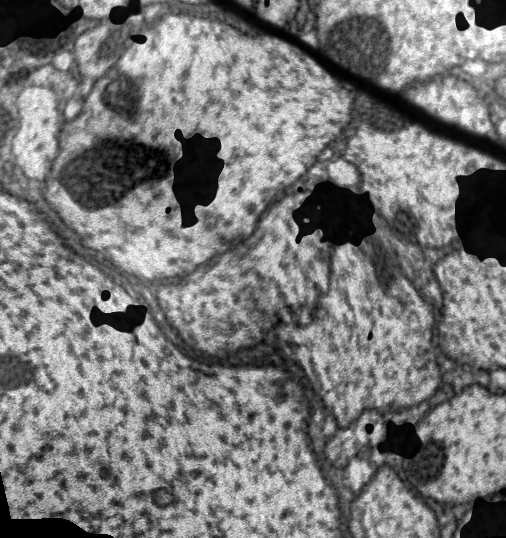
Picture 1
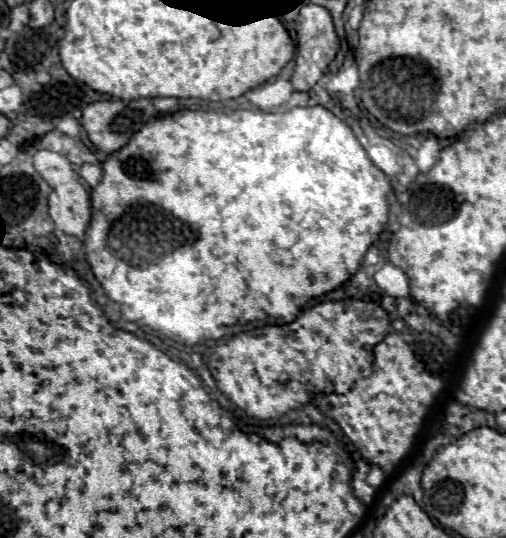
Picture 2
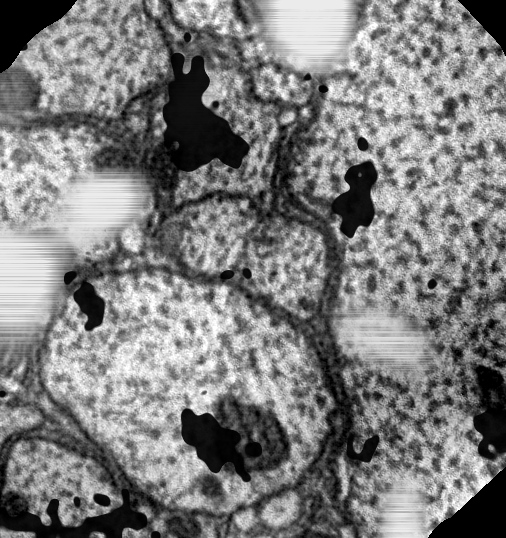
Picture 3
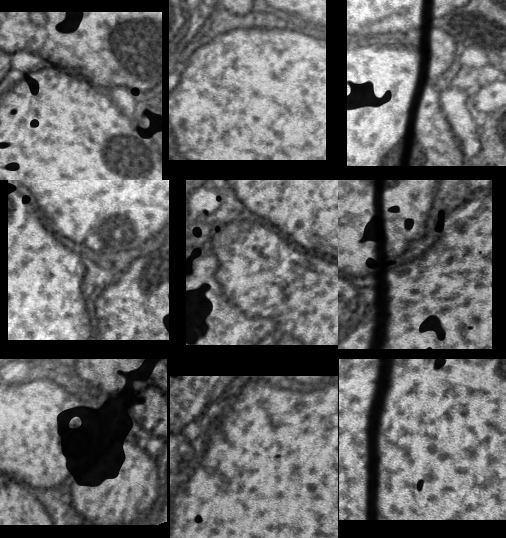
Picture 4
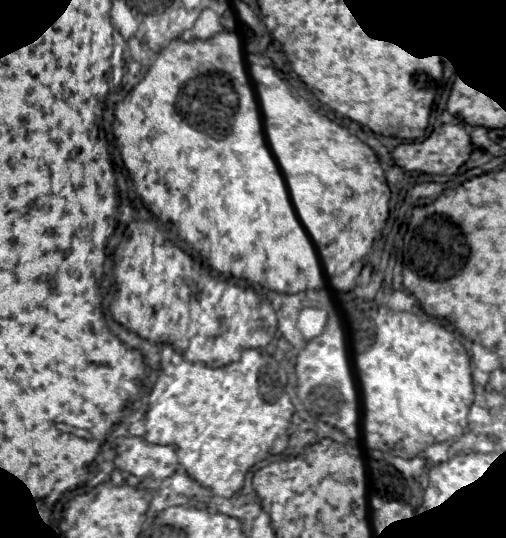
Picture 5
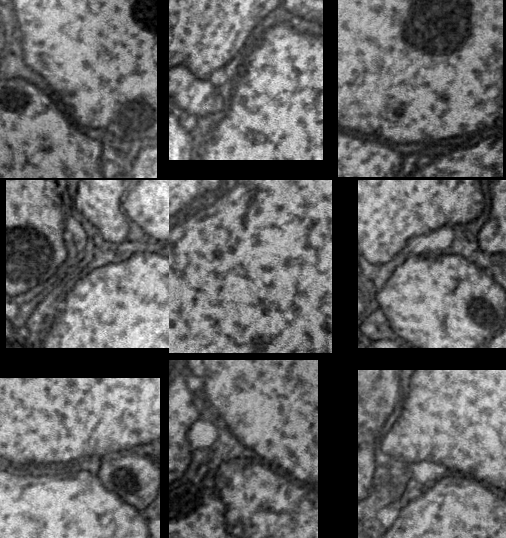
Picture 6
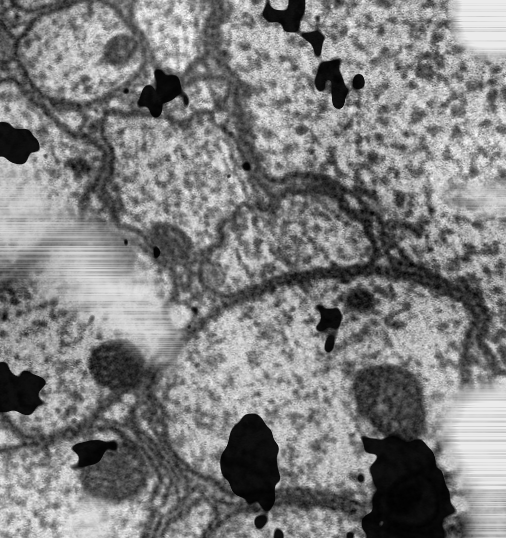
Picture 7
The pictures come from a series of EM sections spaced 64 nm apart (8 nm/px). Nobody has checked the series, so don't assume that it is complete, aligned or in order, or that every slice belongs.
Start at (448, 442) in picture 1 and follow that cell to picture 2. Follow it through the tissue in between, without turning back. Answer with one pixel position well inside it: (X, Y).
(485, 488)

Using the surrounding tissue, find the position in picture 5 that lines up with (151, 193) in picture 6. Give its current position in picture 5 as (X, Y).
(414, 109)

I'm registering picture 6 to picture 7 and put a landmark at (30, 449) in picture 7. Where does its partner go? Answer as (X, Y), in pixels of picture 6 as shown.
(455, 463)

